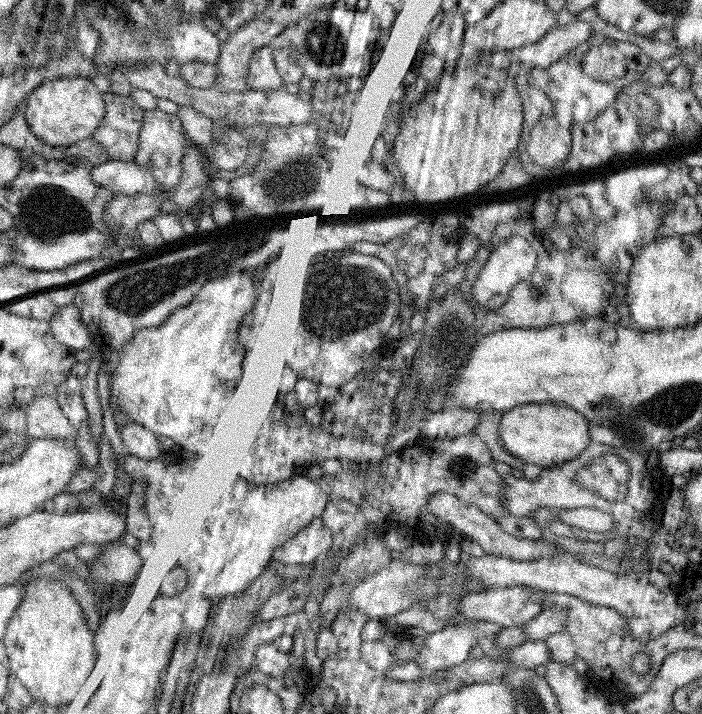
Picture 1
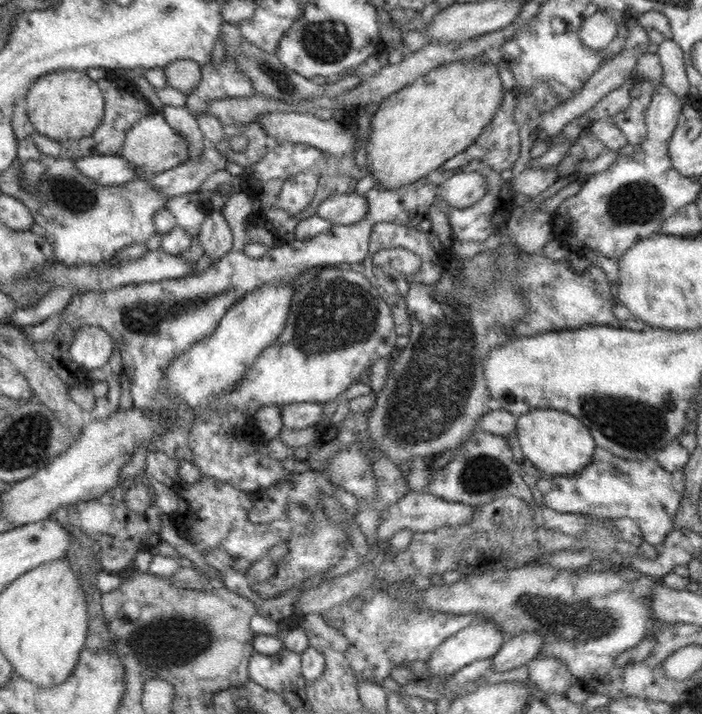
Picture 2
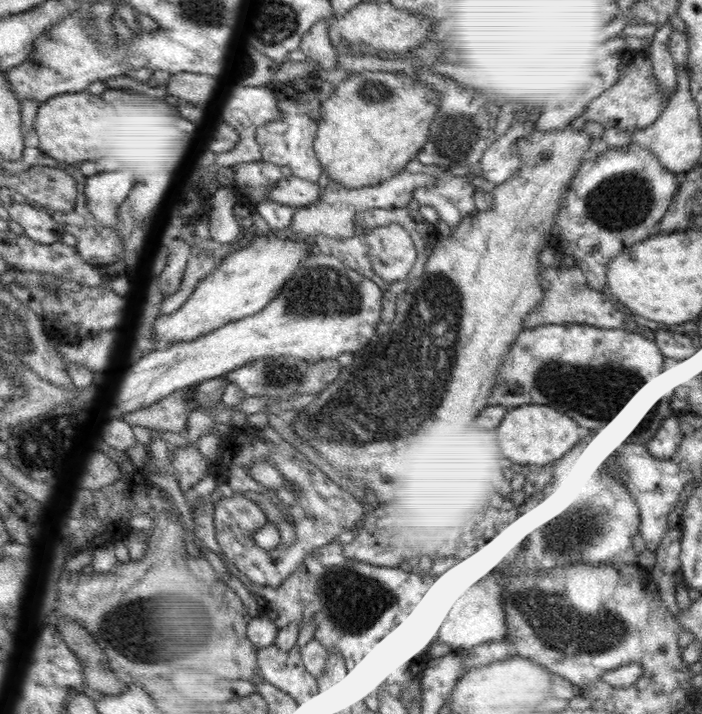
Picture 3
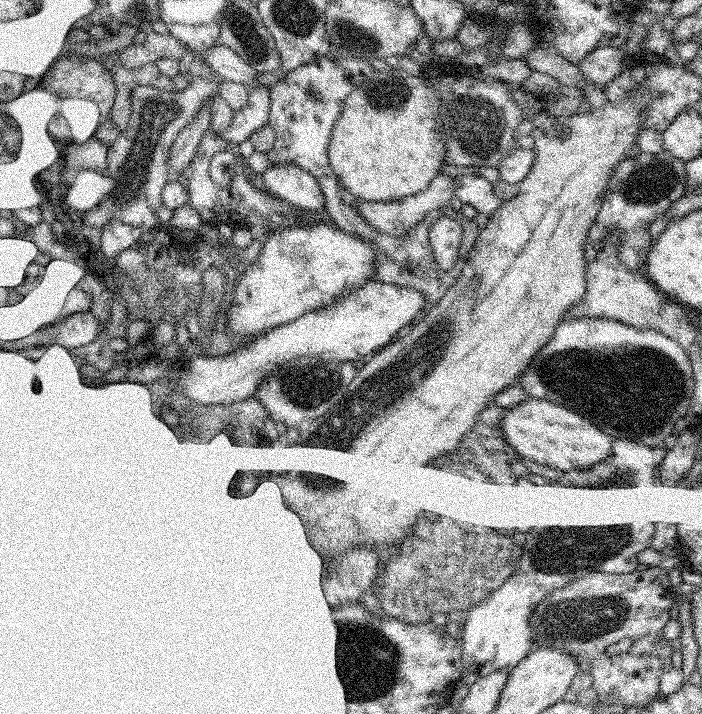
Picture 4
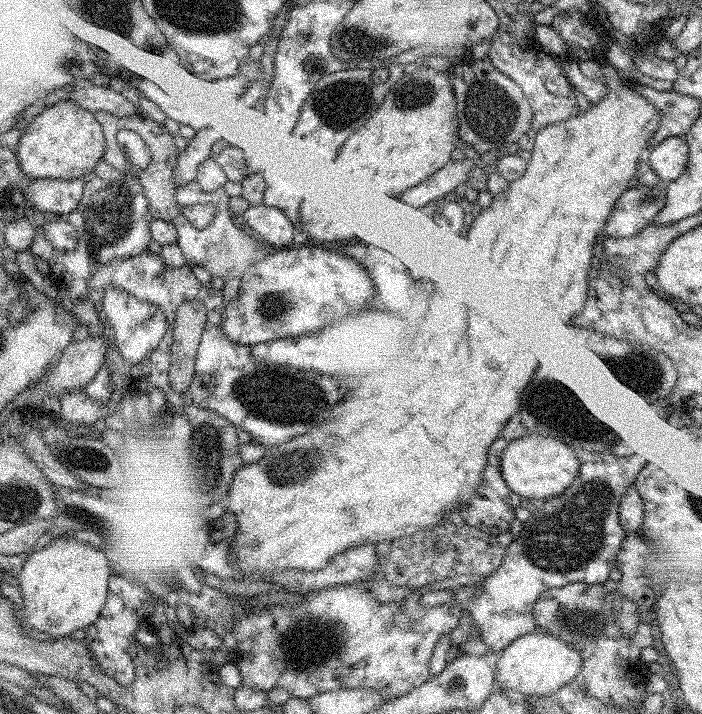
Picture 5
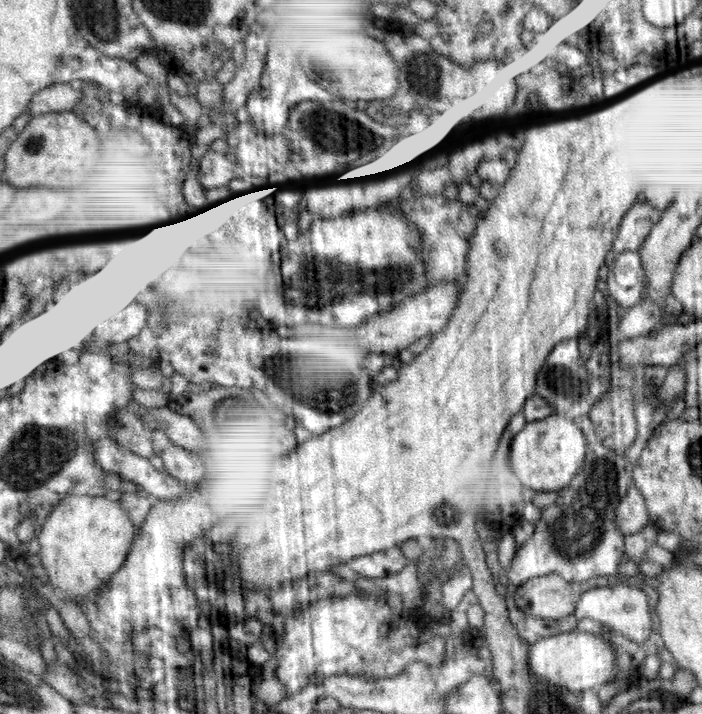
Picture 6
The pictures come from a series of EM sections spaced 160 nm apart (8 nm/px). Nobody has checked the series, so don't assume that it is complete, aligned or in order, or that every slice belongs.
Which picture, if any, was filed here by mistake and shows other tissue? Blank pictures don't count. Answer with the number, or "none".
none

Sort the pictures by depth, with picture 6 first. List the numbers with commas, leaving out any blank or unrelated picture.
6, 5, 4, 3, 2, 1

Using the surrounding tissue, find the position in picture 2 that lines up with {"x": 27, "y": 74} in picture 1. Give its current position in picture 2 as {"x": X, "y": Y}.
{"x": 24, "y": 59}

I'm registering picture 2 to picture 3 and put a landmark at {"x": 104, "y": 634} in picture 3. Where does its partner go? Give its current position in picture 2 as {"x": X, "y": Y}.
{"x": 122, "y": 649}

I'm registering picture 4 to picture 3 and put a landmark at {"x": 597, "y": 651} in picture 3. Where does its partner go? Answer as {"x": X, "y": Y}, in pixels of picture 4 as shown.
{"x": 598, "y": 634}

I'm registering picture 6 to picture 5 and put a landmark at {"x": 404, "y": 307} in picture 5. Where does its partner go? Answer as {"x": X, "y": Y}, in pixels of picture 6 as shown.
{"x": 433, "y": 285}

